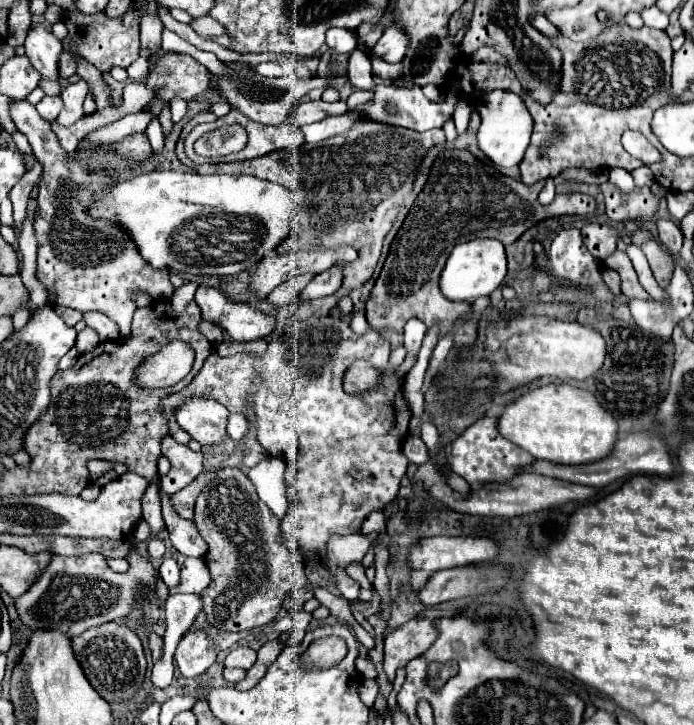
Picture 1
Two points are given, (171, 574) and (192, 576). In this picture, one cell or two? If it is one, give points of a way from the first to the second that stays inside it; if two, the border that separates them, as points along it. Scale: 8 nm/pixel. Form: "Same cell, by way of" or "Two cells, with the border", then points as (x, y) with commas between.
Two cells, with the border (170, 590), (176, 588), (182, 581), (182, 568)

